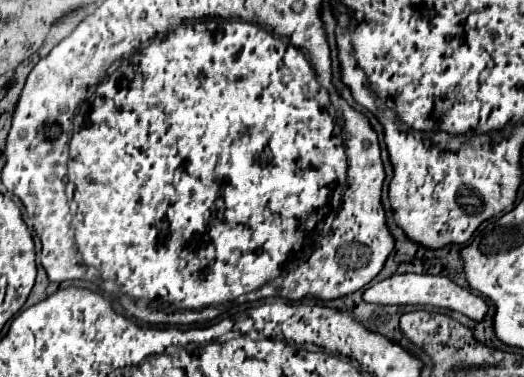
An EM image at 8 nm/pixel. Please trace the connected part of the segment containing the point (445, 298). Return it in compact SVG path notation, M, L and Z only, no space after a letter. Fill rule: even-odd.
M395 274L383 282L377 282L373 286L369 286L363 292L363 300L371 302L371 304L419 304L419 306L437 306L437 308L447 308L447 310L455 310L465 314L467 318L481 322L489 310L487 302L477 296L475 292L457 286L453 280L445 278L445 276L429 276L429 274Z

